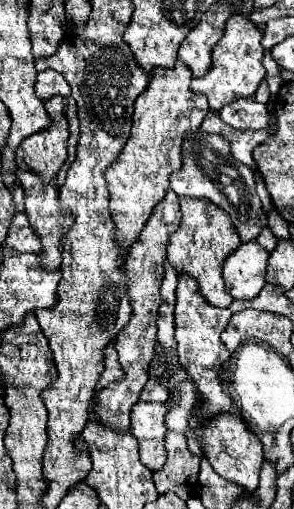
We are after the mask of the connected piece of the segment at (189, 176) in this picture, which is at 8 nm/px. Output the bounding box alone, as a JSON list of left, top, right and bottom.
[171,131,267,243]

